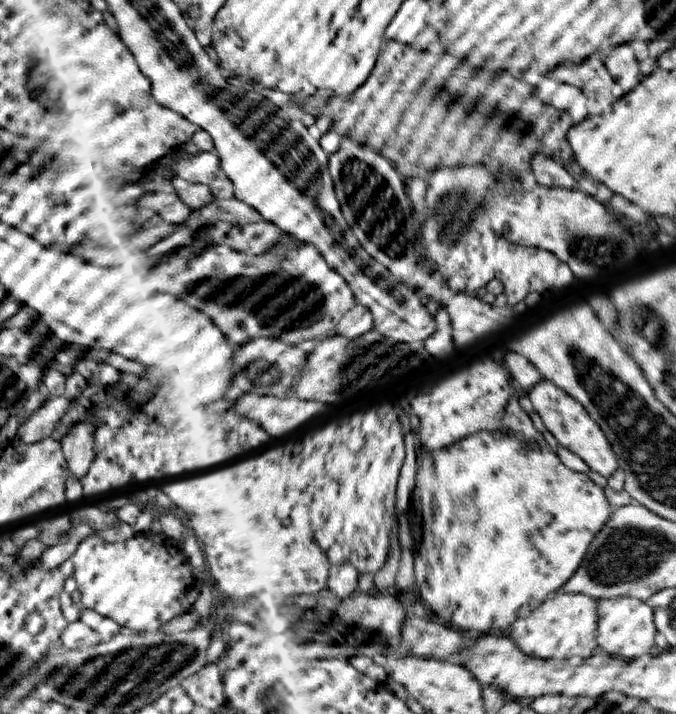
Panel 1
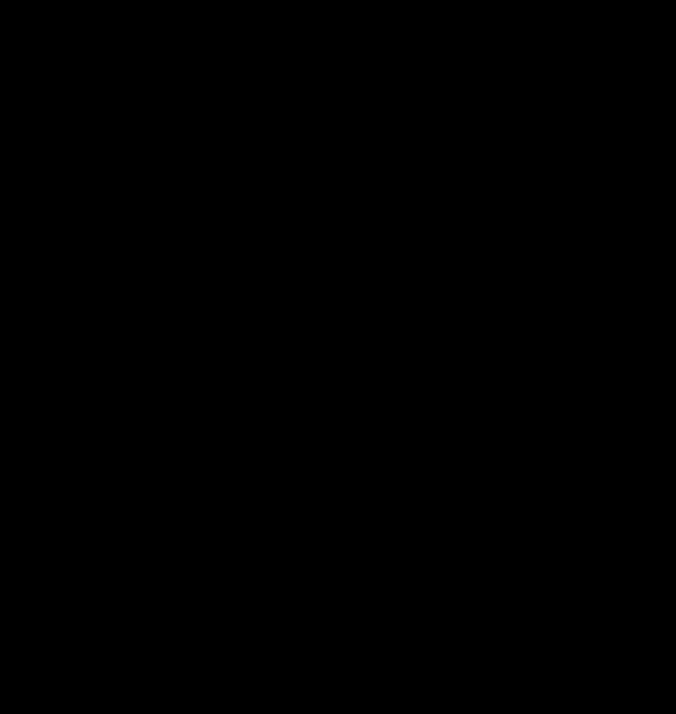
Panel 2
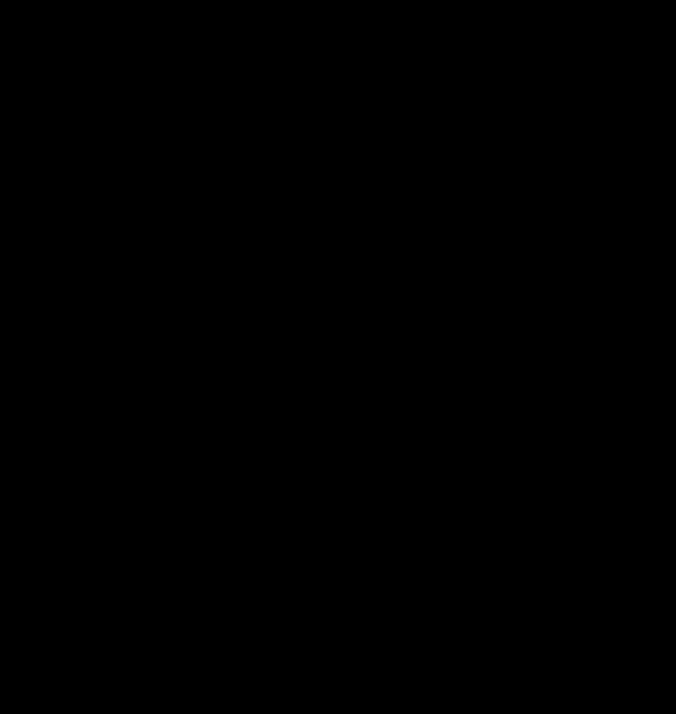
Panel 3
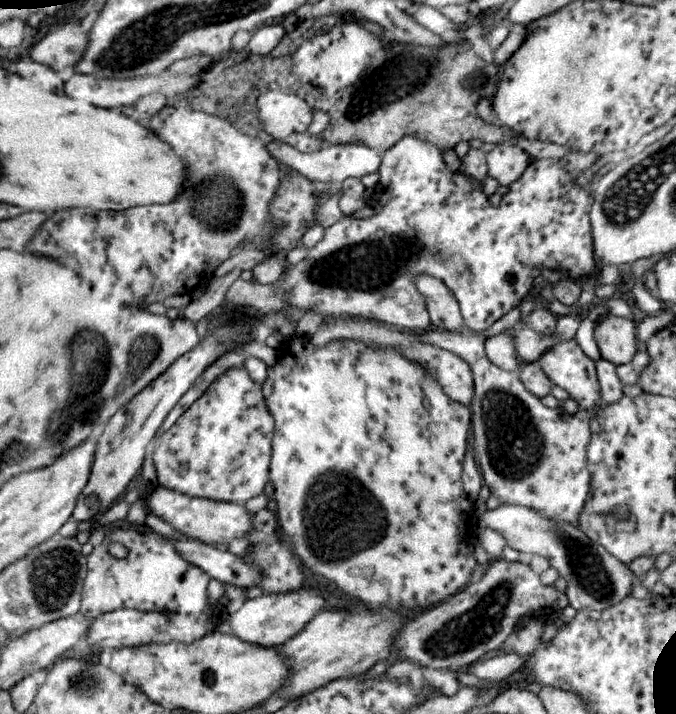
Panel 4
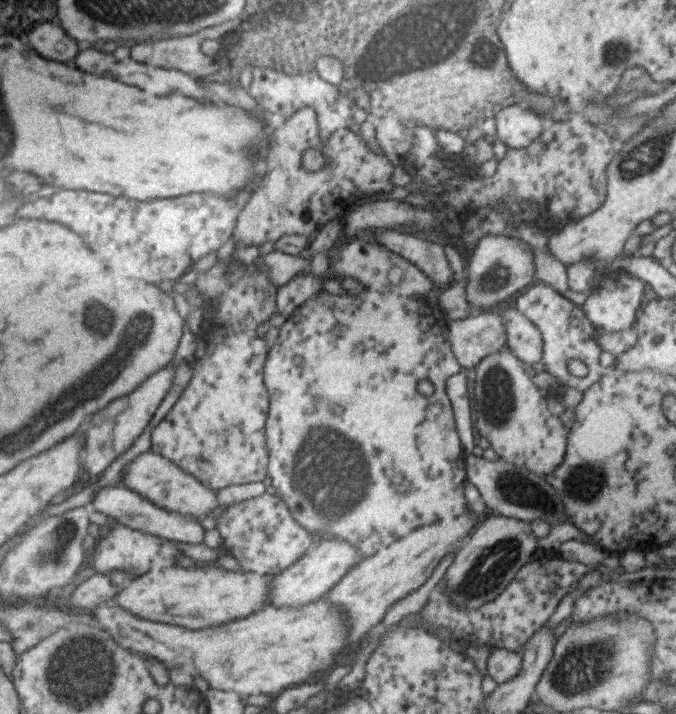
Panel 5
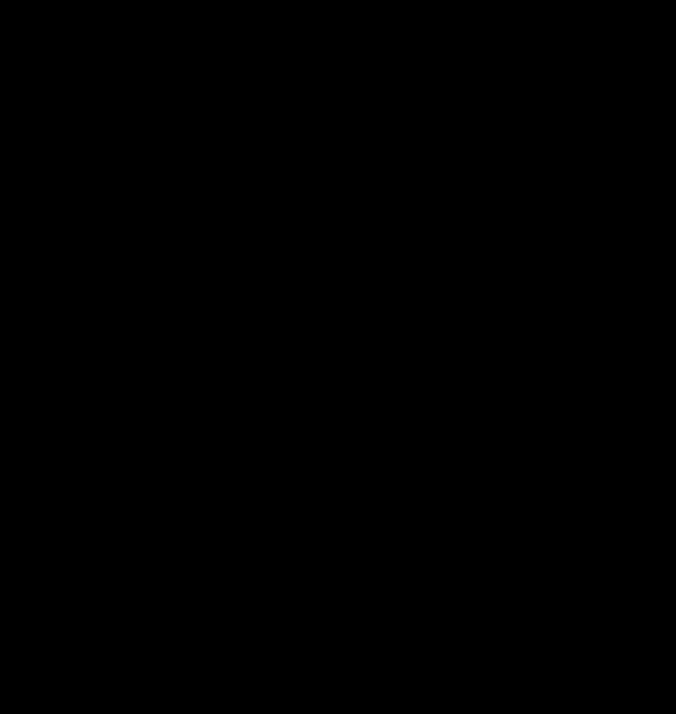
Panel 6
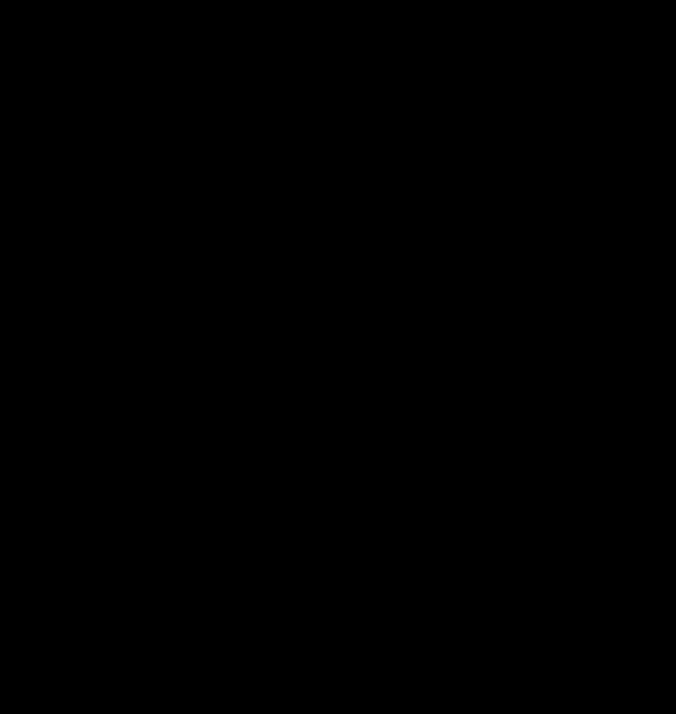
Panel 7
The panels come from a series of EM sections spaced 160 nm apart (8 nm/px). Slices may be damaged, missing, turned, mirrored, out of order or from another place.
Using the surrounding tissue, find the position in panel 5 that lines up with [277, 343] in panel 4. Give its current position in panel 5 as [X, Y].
[286, 329]

